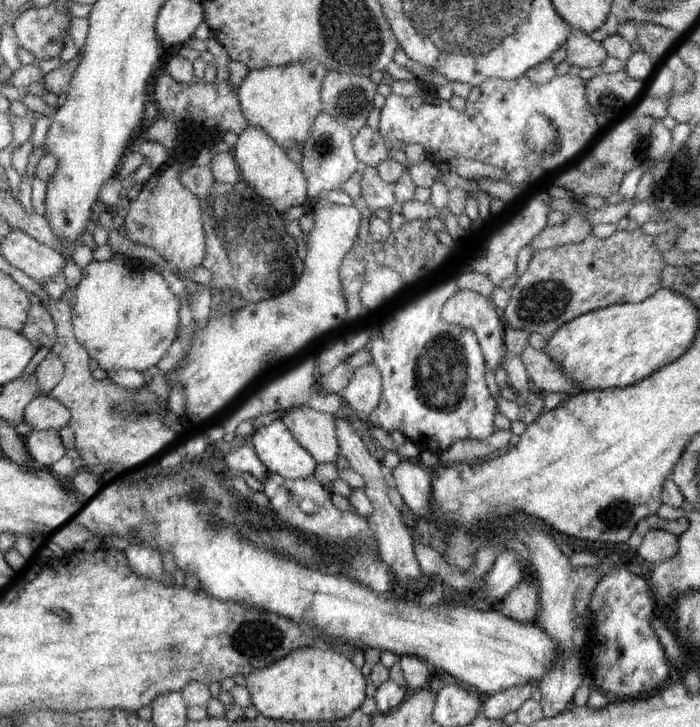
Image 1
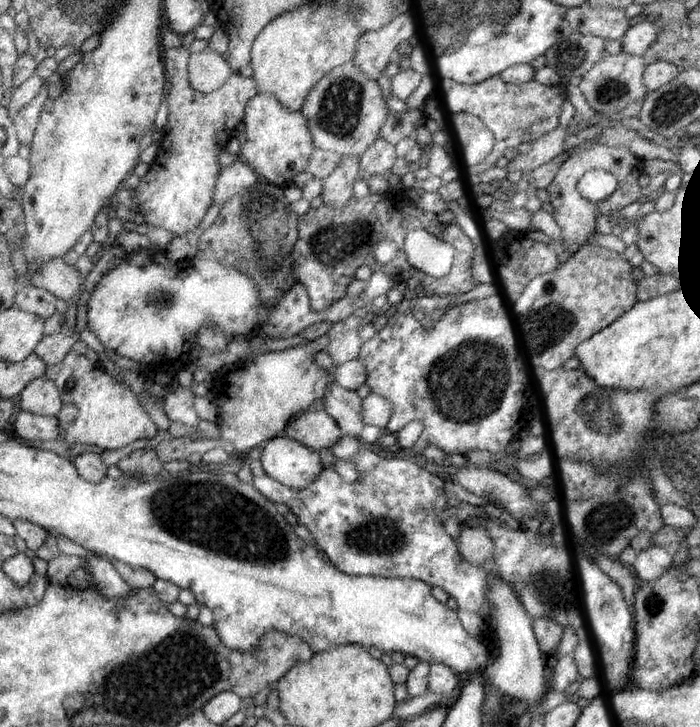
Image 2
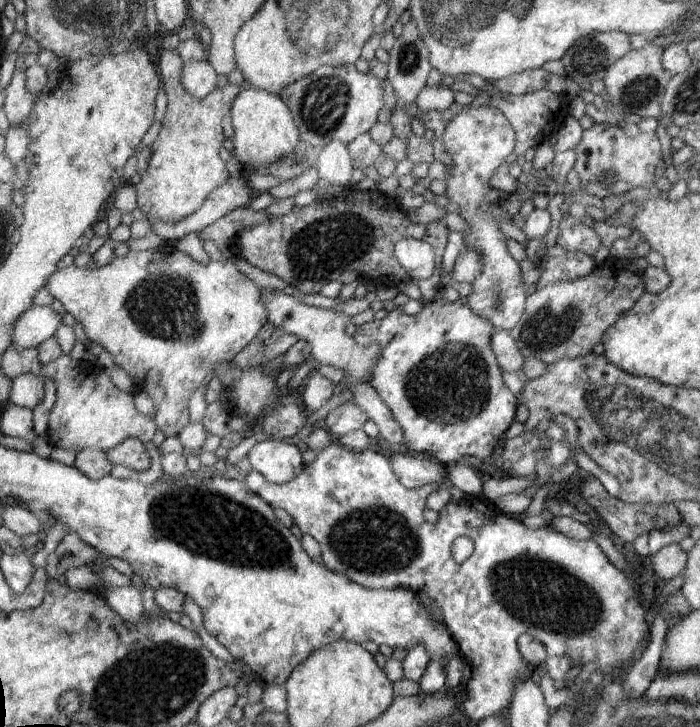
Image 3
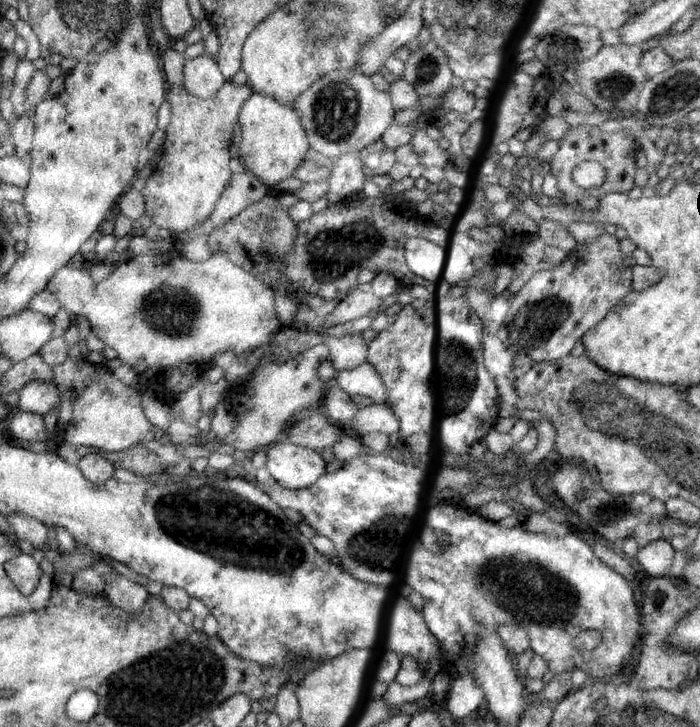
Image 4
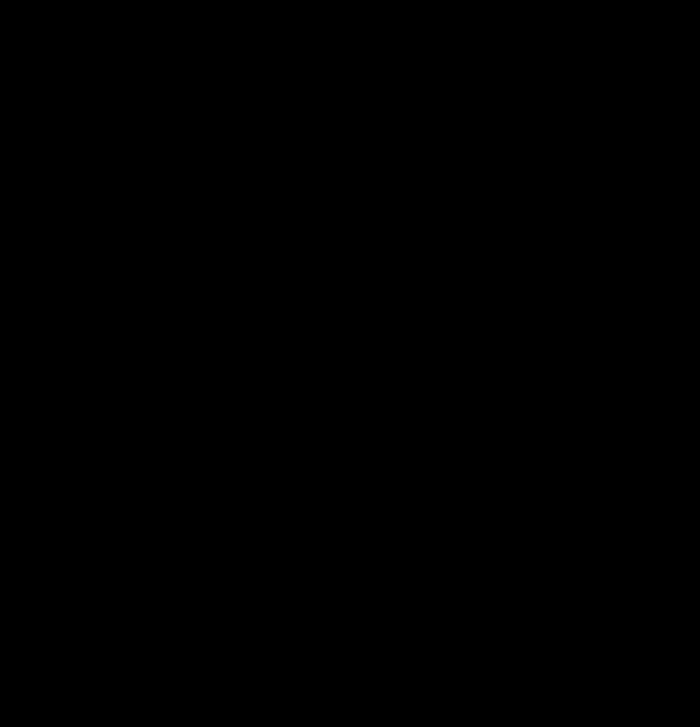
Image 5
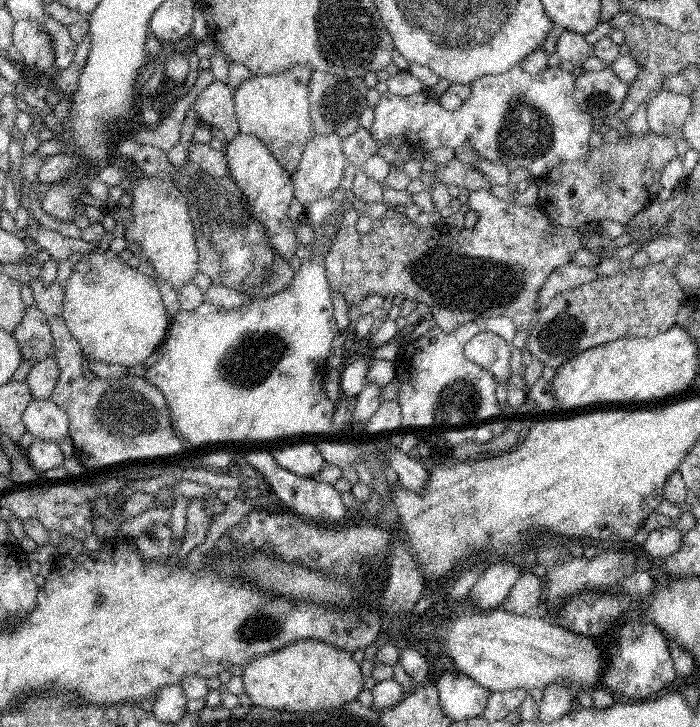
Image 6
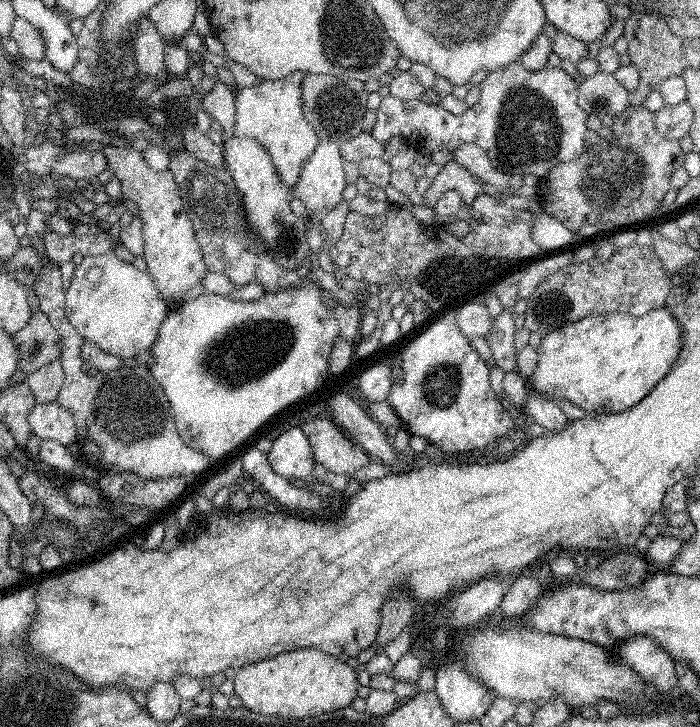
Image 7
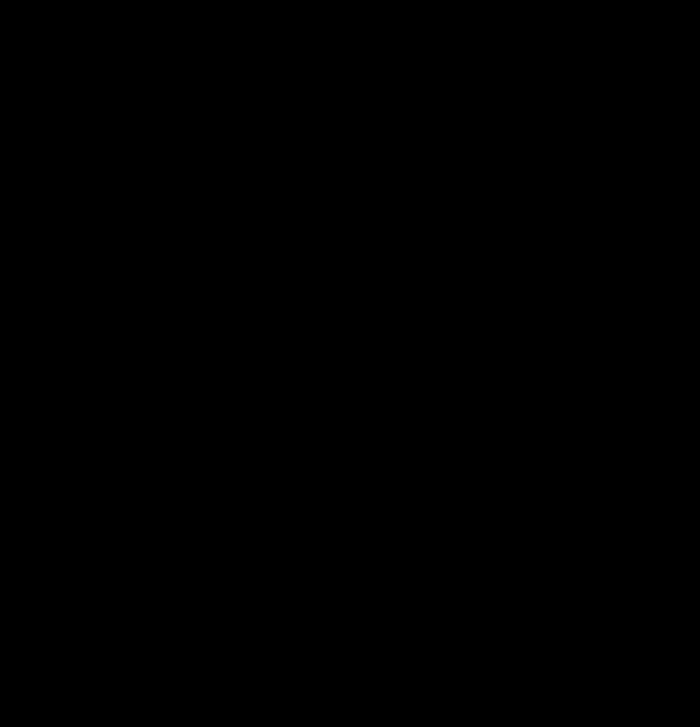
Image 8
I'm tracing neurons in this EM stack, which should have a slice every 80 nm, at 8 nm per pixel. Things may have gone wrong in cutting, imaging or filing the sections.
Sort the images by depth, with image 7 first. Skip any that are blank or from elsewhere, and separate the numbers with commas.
7, 6, 1, 2, 4, 3

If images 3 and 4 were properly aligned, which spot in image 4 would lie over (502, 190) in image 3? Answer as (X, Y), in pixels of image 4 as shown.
(483, 185)

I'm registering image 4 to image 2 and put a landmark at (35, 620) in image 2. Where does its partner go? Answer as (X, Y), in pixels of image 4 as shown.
(41, 623)

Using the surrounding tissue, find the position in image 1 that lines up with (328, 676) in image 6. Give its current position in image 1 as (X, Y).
(325, 683)

